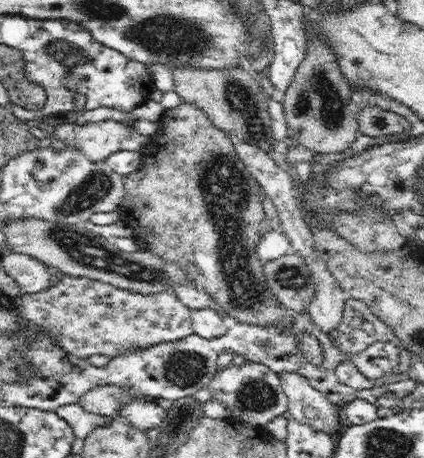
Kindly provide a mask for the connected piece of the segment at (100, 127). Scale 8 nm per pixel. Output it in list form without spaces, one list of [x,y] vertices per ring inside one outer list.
[[[114,118],[104,121],[96,121],[94,123],[86,123],[84,125],[76,125],[76,123],[58,124],[55,126],[55,136],[53,136],[53,134],[50,135],[50,132],[40,129],[38,126],[31,126],[30,132],[39,139],[48,136],[56,137],[62,140],[67,146],[75,146],[90,160],[93,160],[96,163],[105,161],[110,154],[114,154],[114,152],[120,150],[142,152],[145,149],[144,140],[137,136],[134,127],[120,120],[115,120]]]

